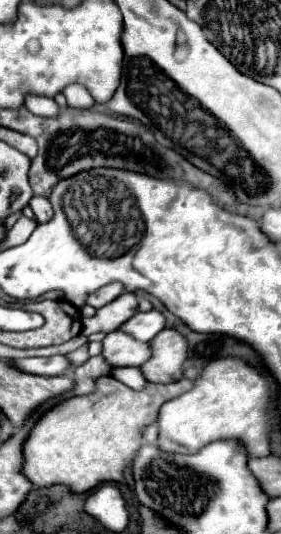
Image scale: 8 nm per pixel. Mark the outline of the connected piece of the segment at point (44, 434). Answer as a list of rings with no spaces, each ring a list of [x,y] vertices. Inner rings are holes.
[[[111,375],[101,377],[93,395],[61,401],[39,419],[23,445],[25,475],[35,487],[63,483],[71,487],[73,493],[87,493],[107,481],[121,483],[127,465],[143,443],[143,427],[157,419],[165,401],[179,397],[193,385],[195,381],[181,379],[167,385],[149,383],[145,389],[133,391]]]

